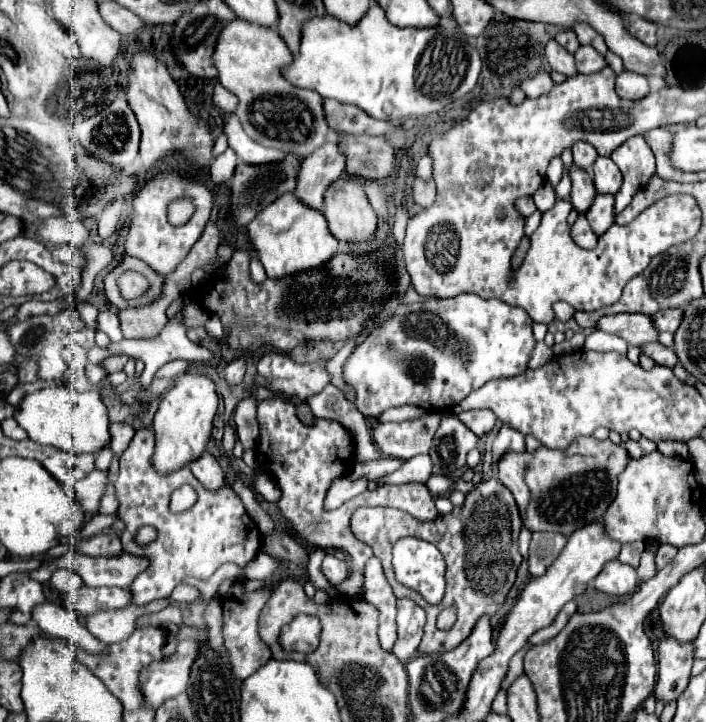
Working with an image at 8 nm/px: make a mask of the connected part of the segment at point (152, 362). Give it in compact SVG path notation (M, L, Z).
M178 311L160 331L158 337L150 341L128 341L110 343L110 349L126 349L130 357L142 359L146 363L144 373L140 375L142 387L148 387L154 379L154 373L172 359L188 359L188 361L210 361L212 353L186 337L186 327L182 323L182 311Z

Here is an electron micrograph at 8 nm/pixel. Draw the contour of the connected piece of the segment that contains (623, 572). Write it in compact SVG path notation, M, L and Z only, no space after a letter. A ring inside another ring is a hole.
M612 559L604 565L600 575L594 579L594 587L610 597L616 597L616 599L632 595L638 587L636 569L628 563Z

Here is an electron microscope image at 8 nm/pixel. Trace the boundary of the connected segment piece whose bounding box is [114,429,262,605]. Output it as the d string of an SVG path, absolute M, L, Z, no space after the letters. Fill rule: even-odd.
M138 429L128 449L120 457L120 473L114 483L114 491L120 499L120 517L126 523L122 531L122 547L128 553L150 557L150 567L138 575L128 591L132 595L134 605L146 605L154 599L170 597L172 589L182 583L184 577L199 577L207 580L222 563L236 563L246 567L260 549L260 531L254 521L248 517L240 497L230 487L220 487L216 491L206 489L198 479L194 479L188 467L180 467L168 475L160 475L152 465L154 455L154 431ZM190 483L196 489L196 503L182 511L170 511L170 495L180 485ZM144 525L150 525L158 531L158 537L148 545L136 543L136 531Z

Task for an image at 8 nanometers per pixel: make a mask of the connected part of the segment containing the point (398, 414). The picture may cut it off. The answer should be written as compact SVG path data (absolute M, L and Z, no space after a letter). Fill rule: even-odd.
M398 407L398 409L388 409L388 411L384 411L384 413L382 413L380 417L376 417L376 419L378 419L378 423L386 423L386 421L416 419L416 417L420 417L420 415L424 415L424 411L418 409L418 407Z

